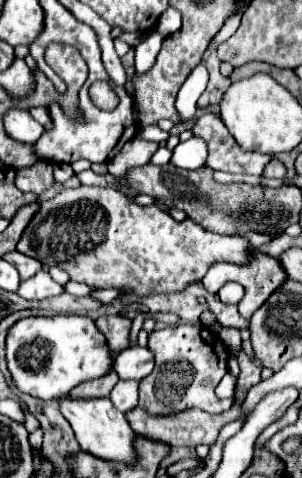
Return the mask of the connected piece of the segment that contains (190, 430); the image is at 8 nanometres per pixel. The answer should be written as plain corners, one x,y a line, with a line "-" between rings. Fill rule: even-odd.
235,391
235,405
227,413
219,413
219,415
203,413
201,409
187,409
187,411
181,411
181,413
175,413
173,417
149,417
149,413
145,413
145,409
135,407
125,417
127,417
131,429
137,435
151,437
151,439
157,439
157,441
165,441
167,445
197,447
197,445
213,445
217,435
219,435
219,431
221,431
221,427
225,423
231,423
231,421
237,421
237,419
245,419
247,413
243,413
243,401
237,399
237,391

